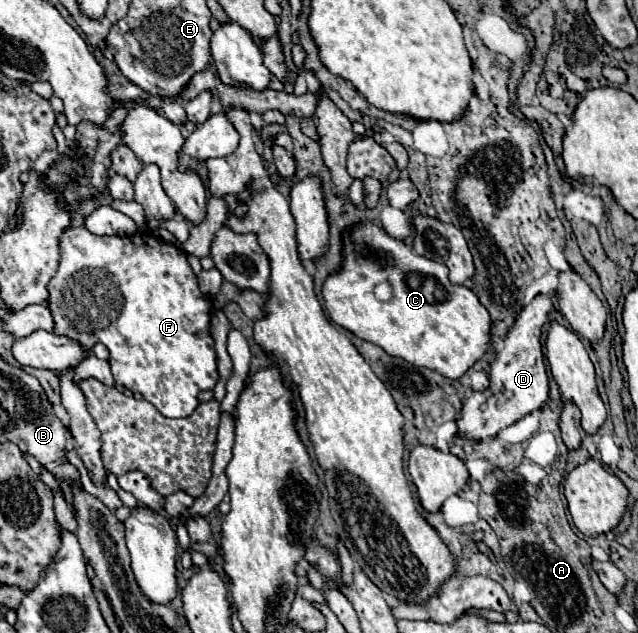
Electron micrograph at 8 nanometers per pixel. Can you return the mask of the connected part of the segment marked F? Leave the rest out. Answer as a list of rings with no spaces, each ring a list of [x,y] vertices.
[[[70,226],[70,228],[66,228],[66,232],[62,234],[62,240],[60,240],[60,266],[58,266],[58,272],[50,278],[48,292],[50,292],[48,308],[54,316],[54,330],[52,332],[58,334],[58,336],[70,336],[72,340],[78,340],[78,344],[82,344],[84,352],[90,352],[96,342],[102,342],[110,350],[110,370],[114,374],[116,384],[122,384],[132,392],[140,392],[166,418],[186,418],[186,416],[190,416],[194,412],[194,408],[198,406],[198,392],[214,390],[214,386],[218,384],[218,380],[220,380],[218,356],[216,356],[216,350],[214,350],[214,338],[210,334],[212,302],[204,292],[200,292],[198,278],[192,272],[190,264],[186,262],[186,254],[182,254],[174,244],[160,240],[154,234],[150,234],[150,242],[146,242],[144,234],[134,234],[134,236],[124,236],[124,238],[122,236],[94,236],[82,226],[78,226],[78,228]]]

